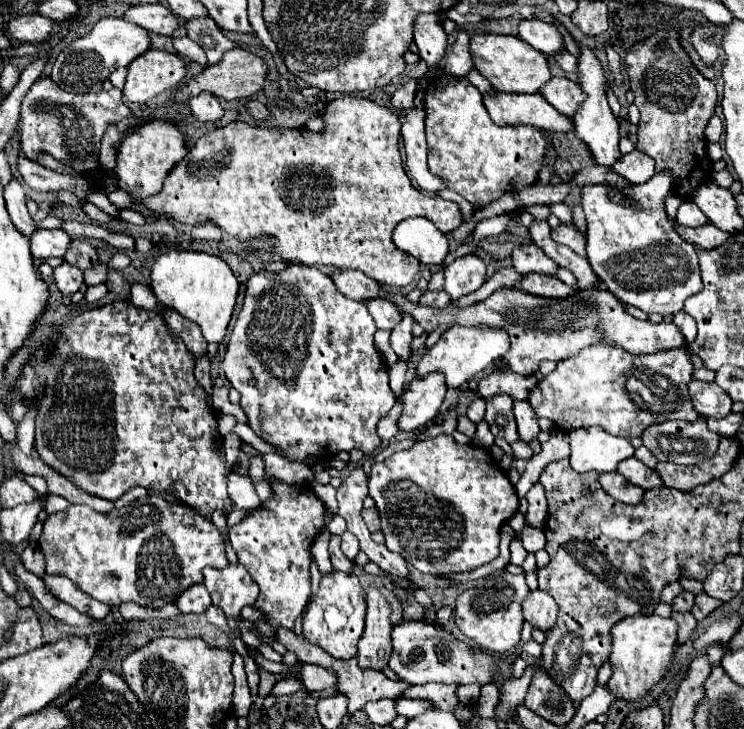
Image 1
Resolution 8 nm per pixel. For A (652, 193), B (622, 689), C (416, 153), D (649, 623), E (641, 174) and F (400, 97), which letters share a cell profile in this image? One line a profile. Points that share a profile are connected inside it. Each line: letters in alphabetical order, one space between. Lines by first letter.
A
B D
C
E
F

